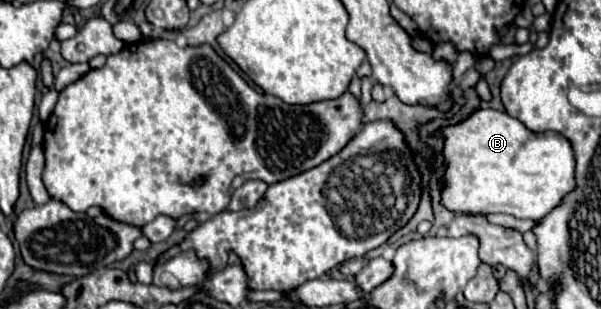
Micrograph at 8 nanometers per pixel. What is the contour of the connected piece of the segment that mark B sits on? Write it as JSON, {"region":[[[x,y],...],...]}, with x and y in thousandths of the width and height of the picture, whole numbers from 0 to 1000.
{"region":[[[792,353],[779,385],[732,417],[739,450],[739,605],[735,663],[752,689],[812,696],[842,689],[862,709],[899,709],[915,689],[932,644],[955,612],[955,495],[948,463],[922,424],[885,430],[869,392],[825,353]]]}

